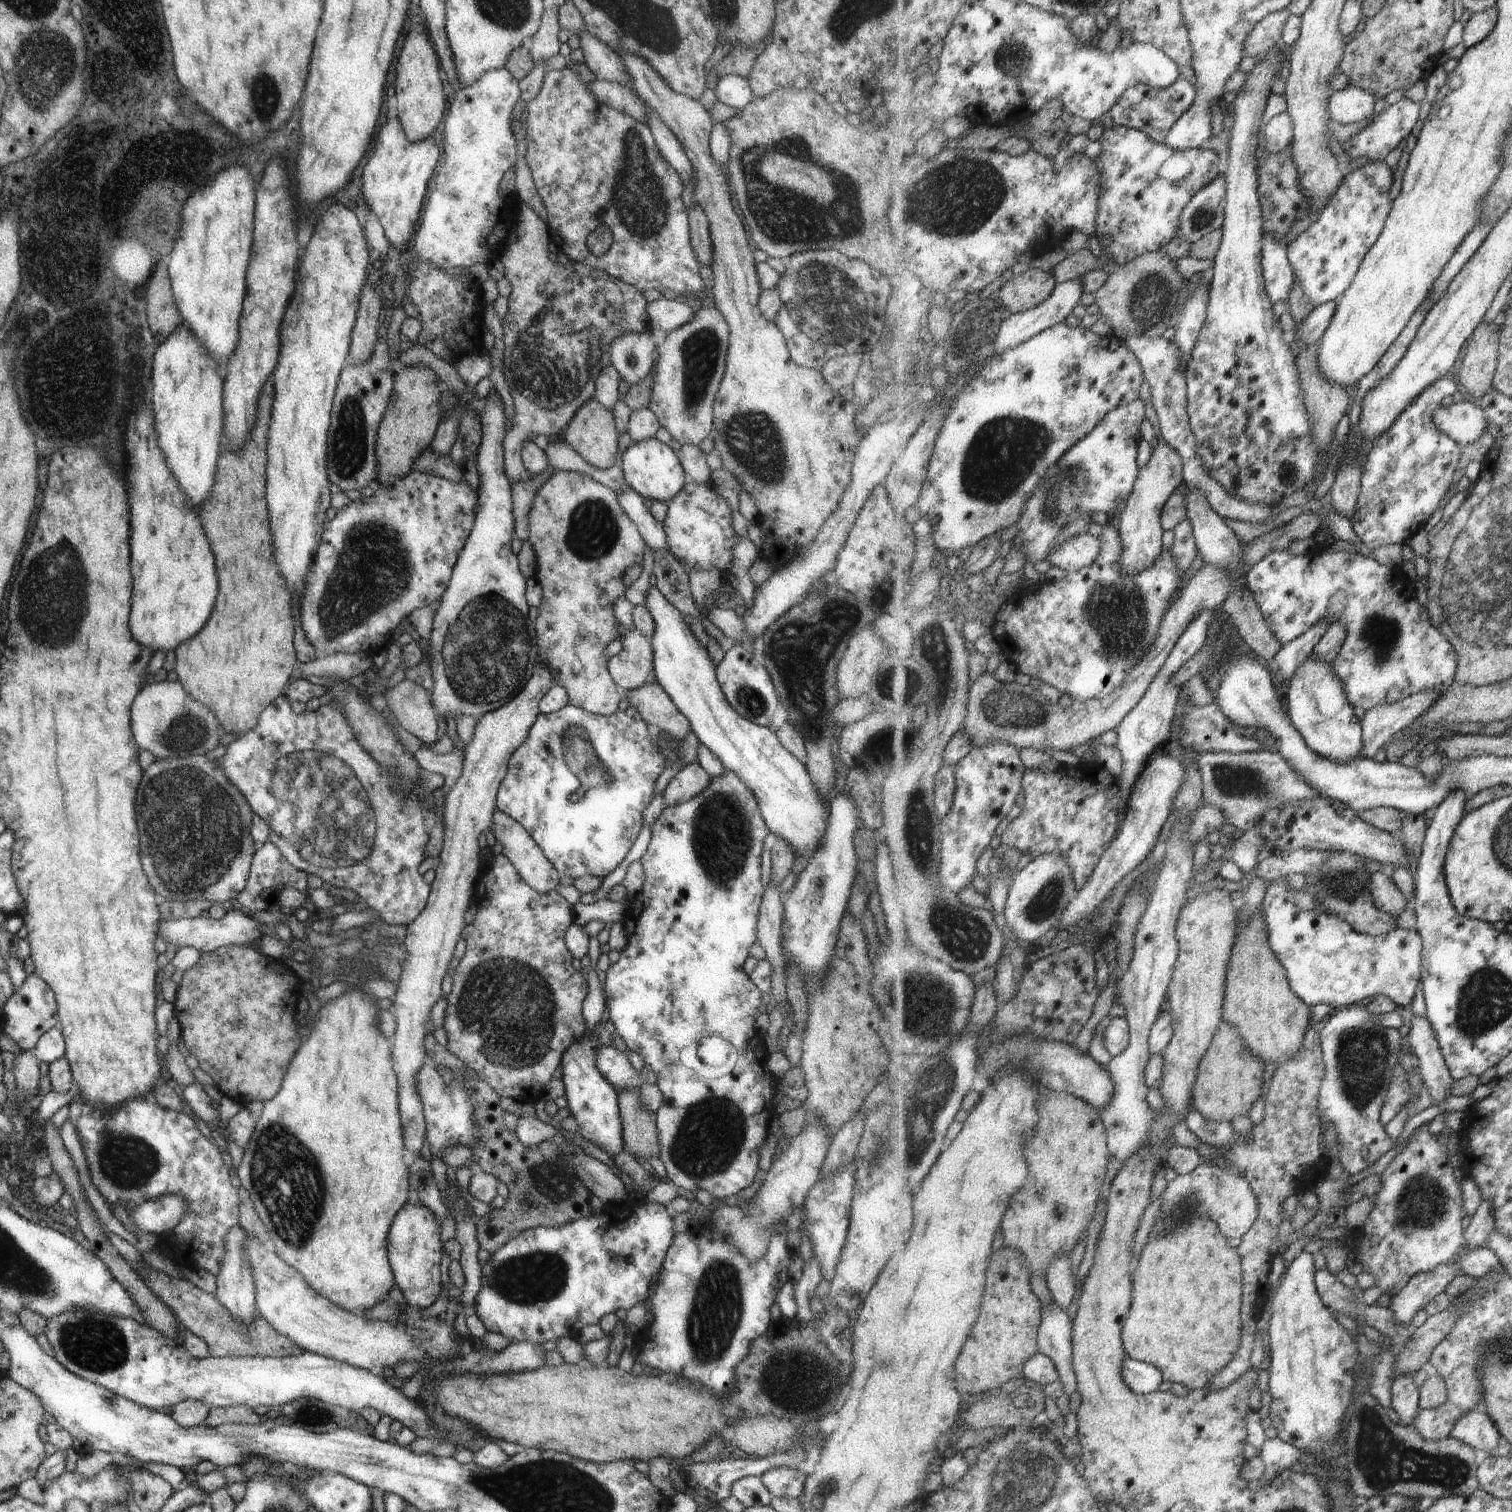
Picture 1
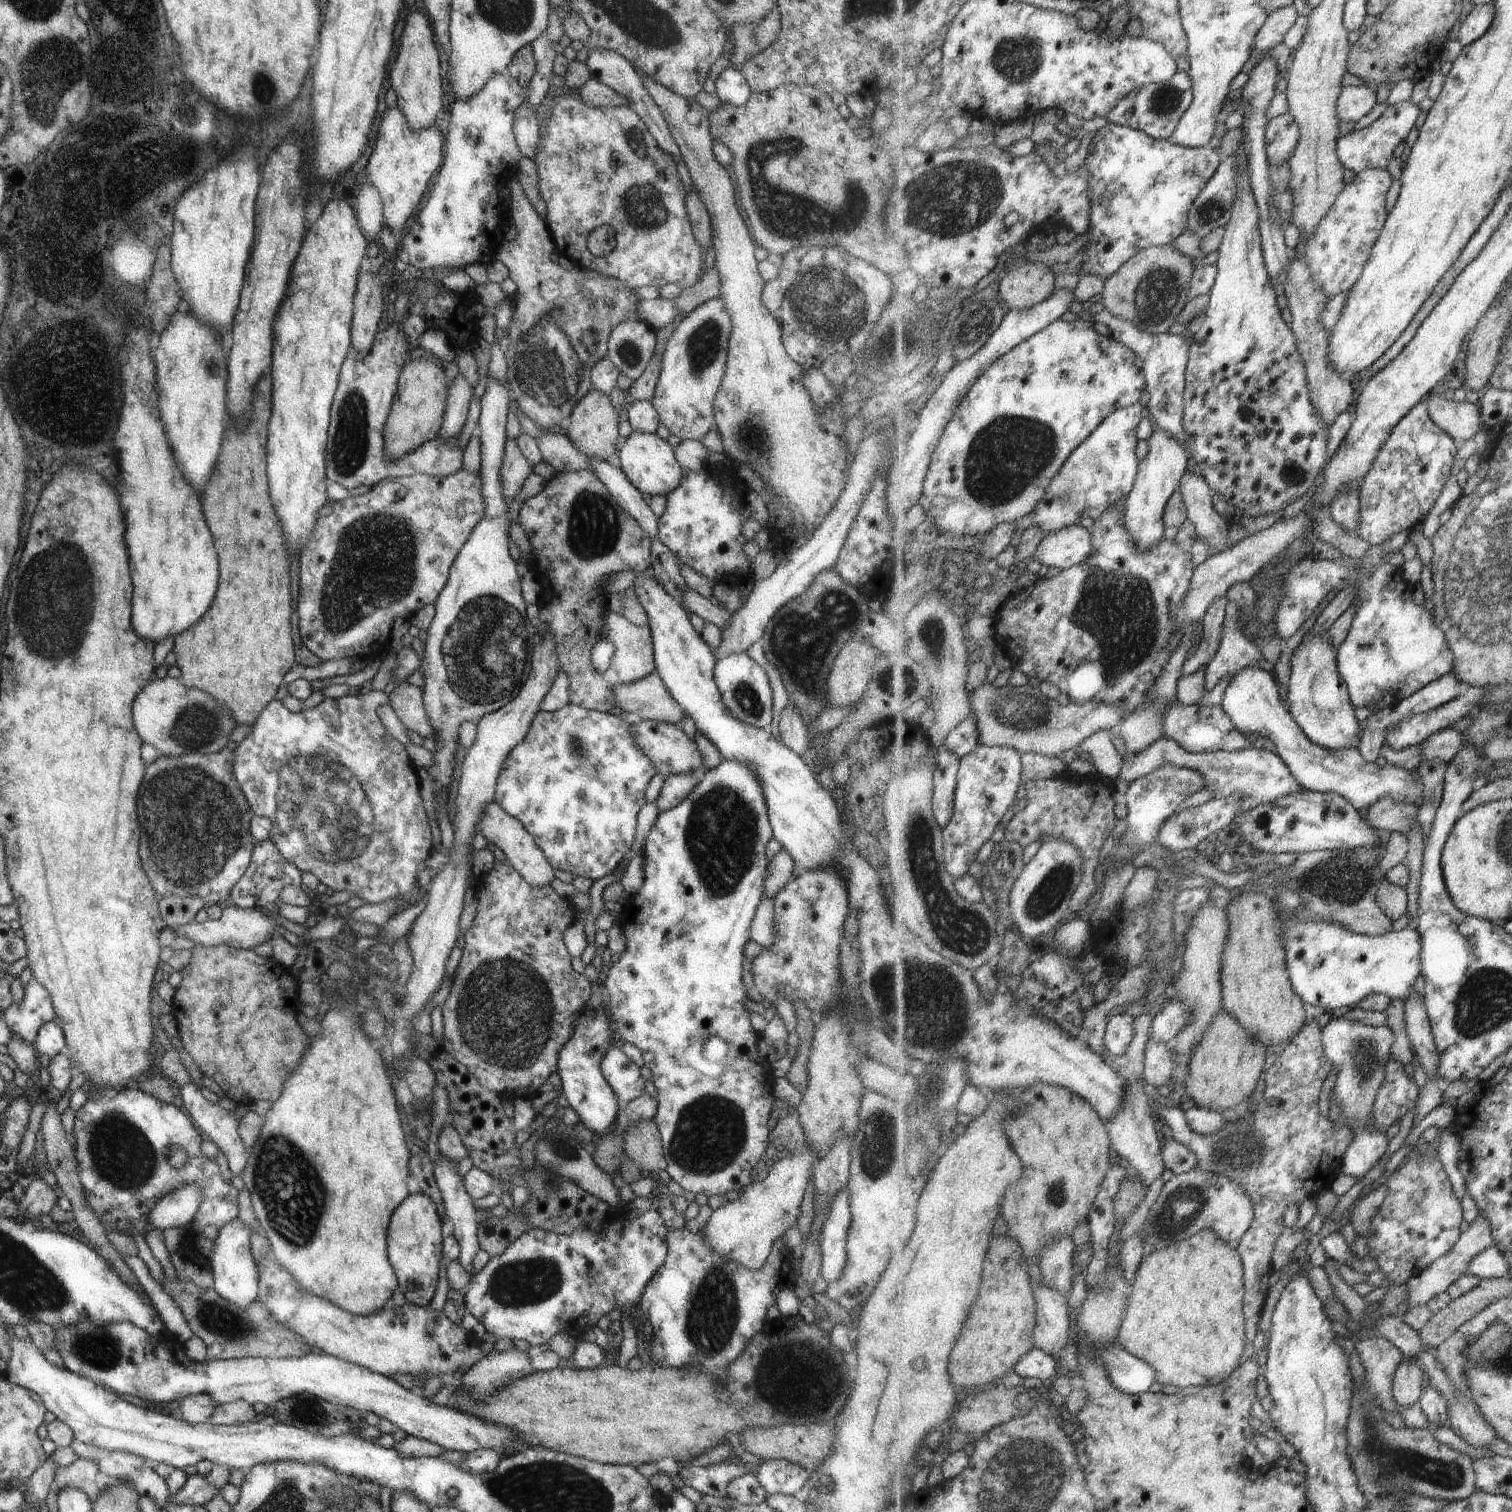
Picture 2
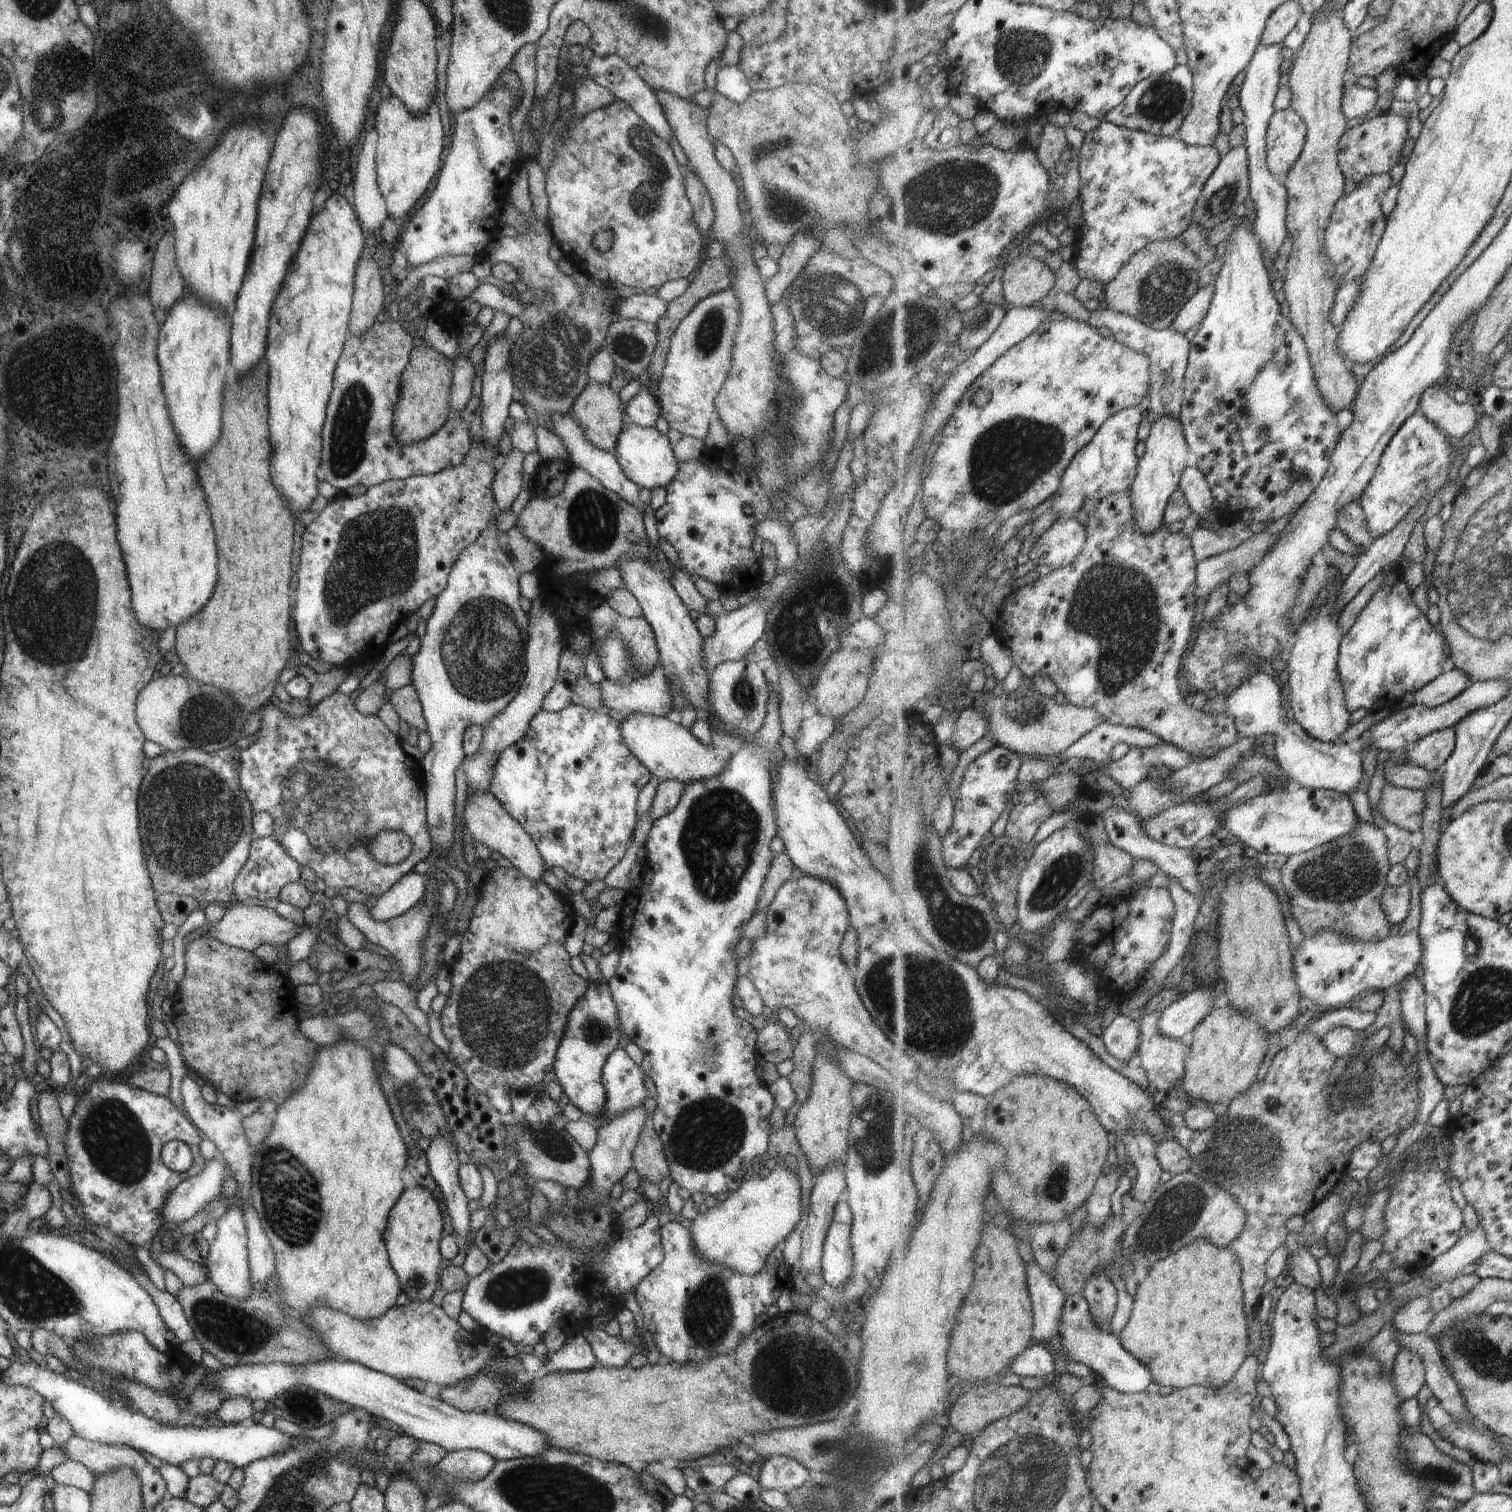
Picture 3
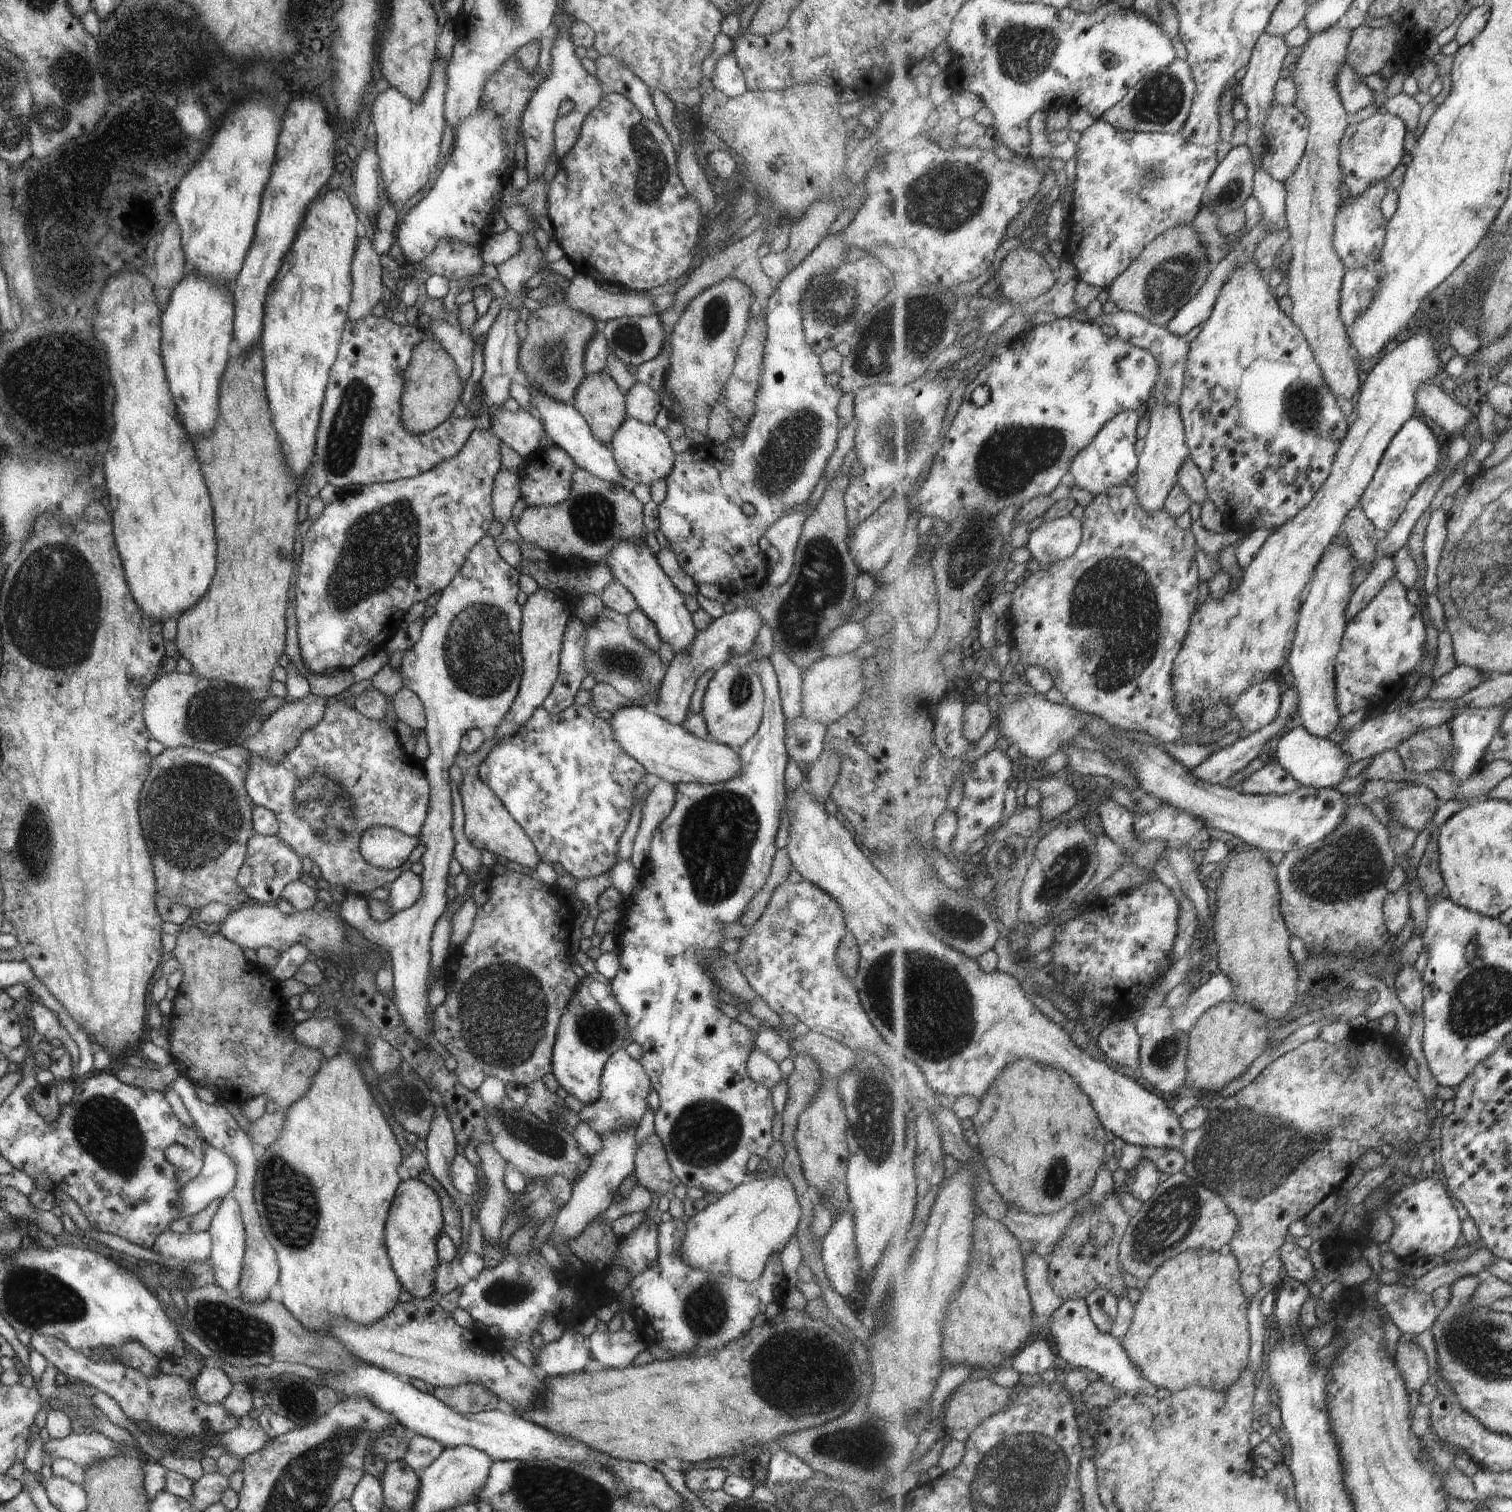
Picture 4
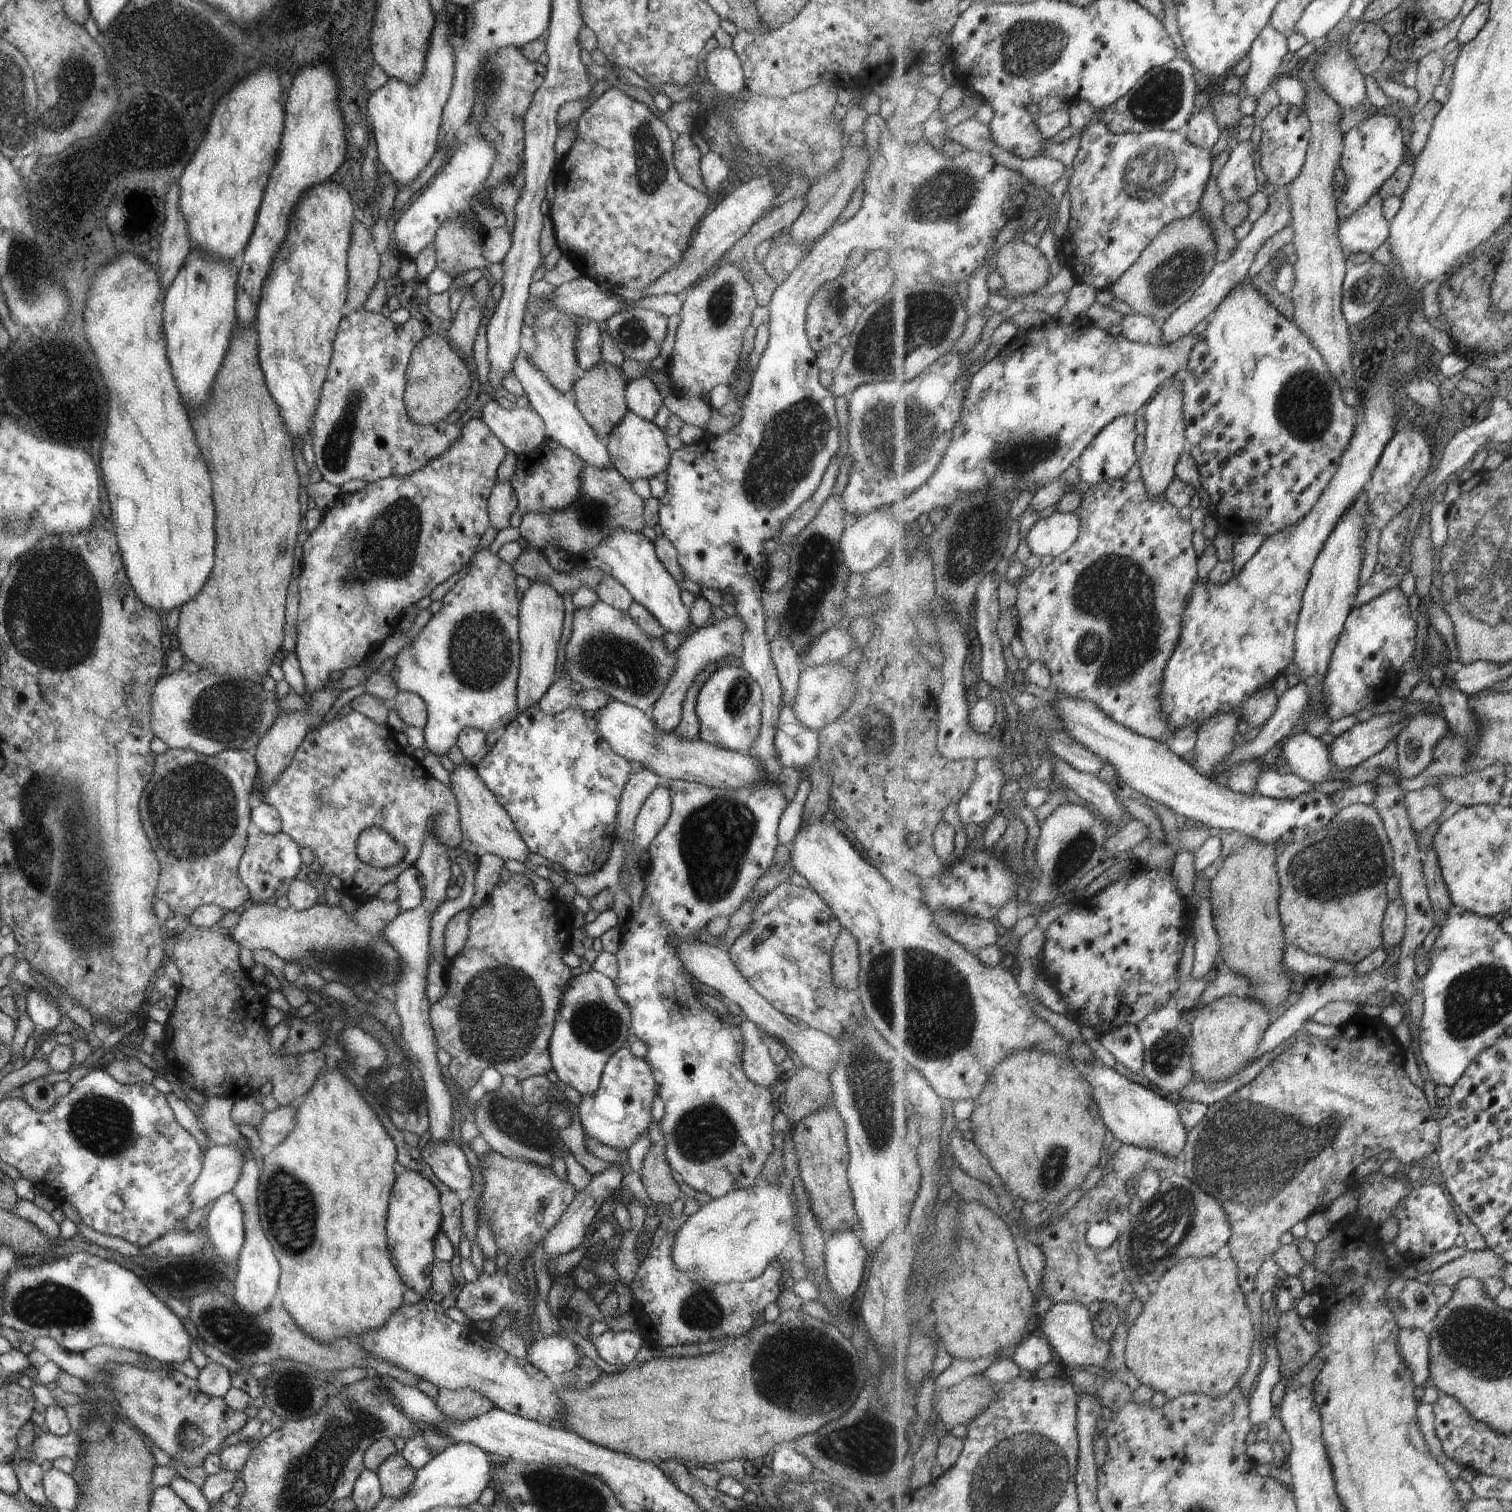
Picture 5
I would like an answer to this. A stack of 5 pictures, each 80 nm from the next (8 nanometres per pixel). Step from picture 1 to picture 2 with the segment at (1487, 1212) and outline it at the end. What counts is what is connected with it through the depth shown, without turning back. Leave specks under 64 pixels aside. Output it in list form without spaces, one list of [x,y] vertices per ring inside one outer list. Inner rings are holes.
[[[1480,1214],[1479,1218],[1472,1225],[1463,1230],[1456,1246],[1447,1255],[1442,1256],[1424,1271],[1408,1280],[1408,1306],[1406,1307],[1406,1312],[1411,1307],[1427,1305],[1434,1296],[1447,1291],[1454,1282],[1457,1282],[1461,1276],[1468,1272],[1469,1265],[1474,1261],[1474,1258],[1484,1253],[1491,1246],[1495,1246],[1495,1244],[1490,1220]]]

